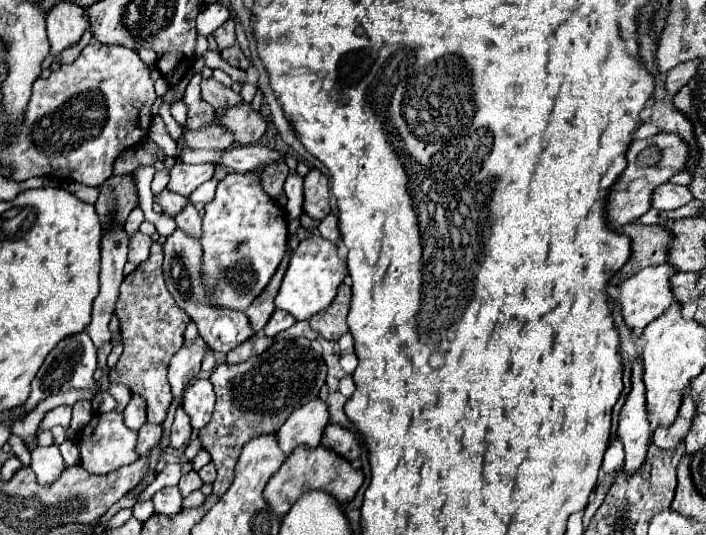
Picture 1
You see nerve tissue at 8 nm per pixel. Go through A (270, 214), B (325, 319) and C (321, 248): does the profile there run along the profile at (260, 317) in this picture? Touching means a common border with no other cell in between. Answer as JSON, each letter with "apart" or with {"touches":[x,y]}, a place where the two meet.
{"A":{"touches":[268,282]},"B":"apart","C":{"touches":[282,280]}}

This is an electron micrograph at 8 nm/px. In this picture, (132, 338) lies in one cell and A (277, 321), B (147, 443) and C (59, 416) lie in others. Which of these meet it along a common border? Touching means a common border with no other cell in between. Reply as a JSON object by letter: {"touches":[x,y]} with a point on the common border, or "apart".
{"A":"apart","B":{"touches":[153,423]},"C":"apart"}

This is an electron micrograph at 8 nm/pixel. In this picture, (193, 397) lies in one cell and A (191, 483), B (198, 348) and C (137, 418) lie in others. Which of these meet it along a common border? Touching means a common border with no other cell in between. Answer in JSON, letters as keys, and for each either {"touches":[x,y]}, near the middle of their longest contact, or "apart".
{"A":"apart","B":{"touches":[186,388]},"C":"apart"}

